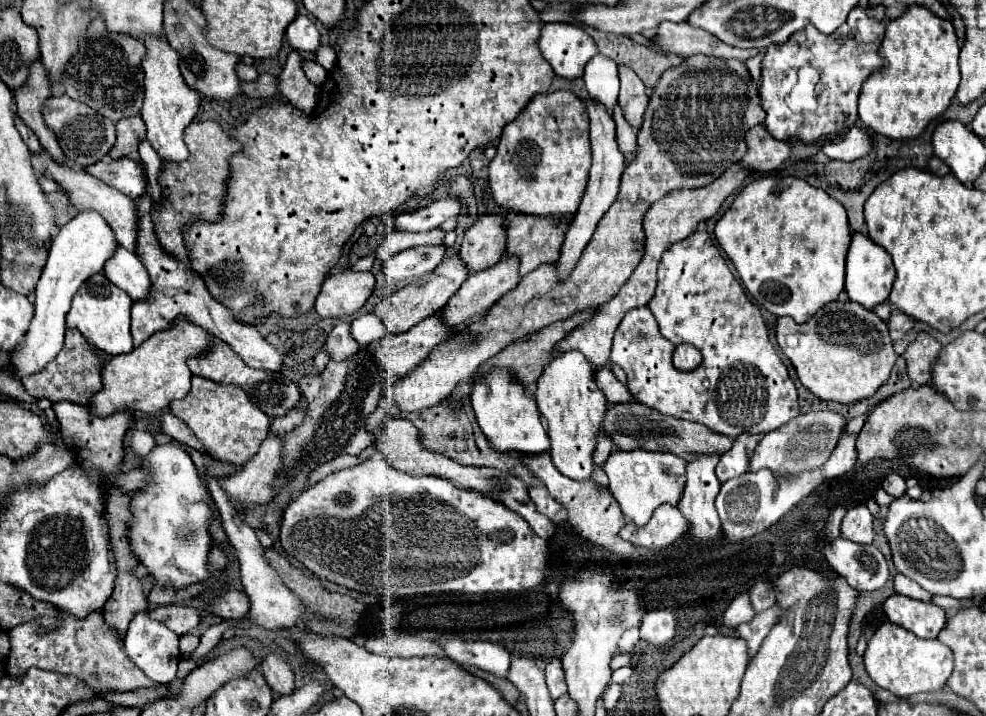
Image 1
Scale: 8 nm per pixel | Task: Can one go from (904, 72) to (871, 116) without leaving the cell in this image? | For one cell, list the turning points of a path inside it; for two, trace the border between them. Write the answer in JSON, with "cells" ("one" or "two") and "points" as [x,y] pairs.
{"cells":"one","points":[[871,99]]}

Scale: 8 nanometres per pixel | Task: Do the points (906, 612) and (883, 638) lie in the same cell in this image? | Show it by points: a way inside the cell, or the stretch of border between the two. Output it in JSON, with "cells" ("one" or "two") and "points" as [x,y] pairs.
{"cells":"two","points":[[886,620],[898,624],[901,628],[905,628],[905,630],[909,630],[909,632],[912,632],[915,636],[918,636],[919,638],[938,639]]}

